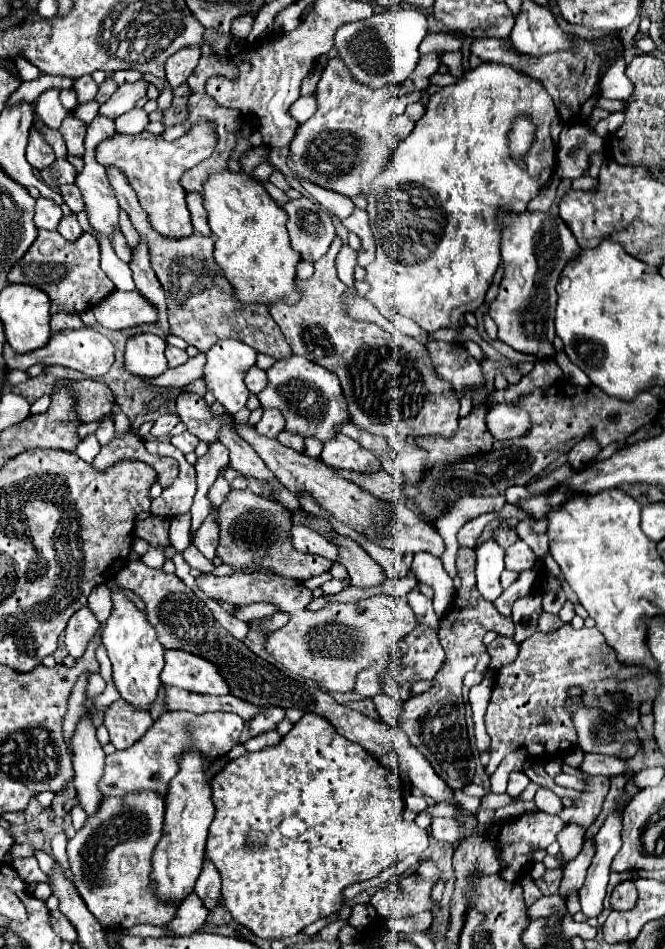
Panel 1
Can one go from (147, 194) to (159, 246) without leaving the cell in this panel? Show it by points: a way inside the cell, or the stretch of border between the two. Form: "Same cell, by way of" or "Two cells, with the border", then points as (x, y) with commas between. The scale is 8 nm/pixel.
Two cells, with the border (126, 177), (127, 183), (134, 188), (135, 195), (138, 195), (140, 206), (146, 211), (150, 226), (160, 236), (171, 239), (186, 238)

